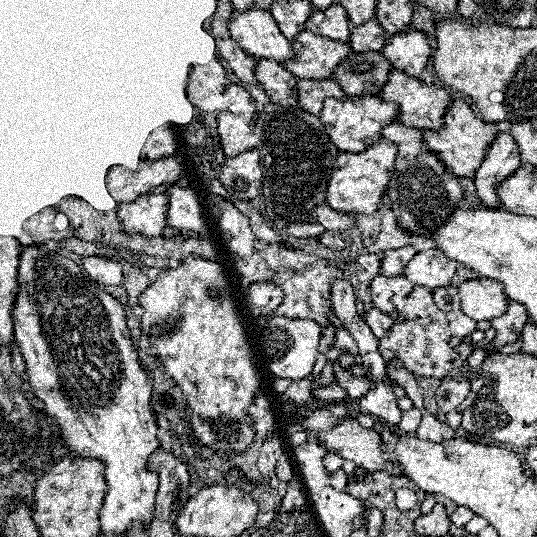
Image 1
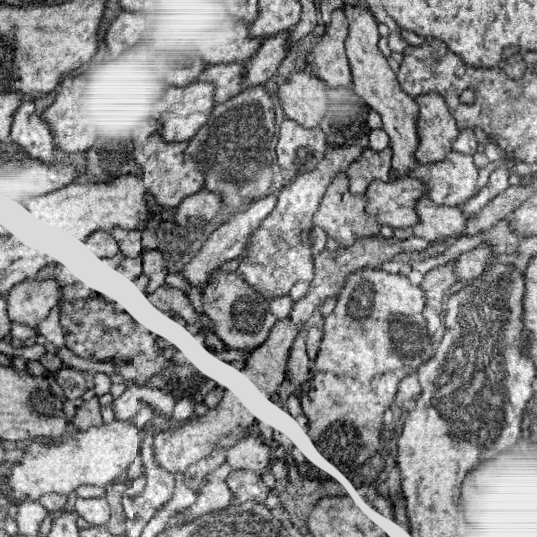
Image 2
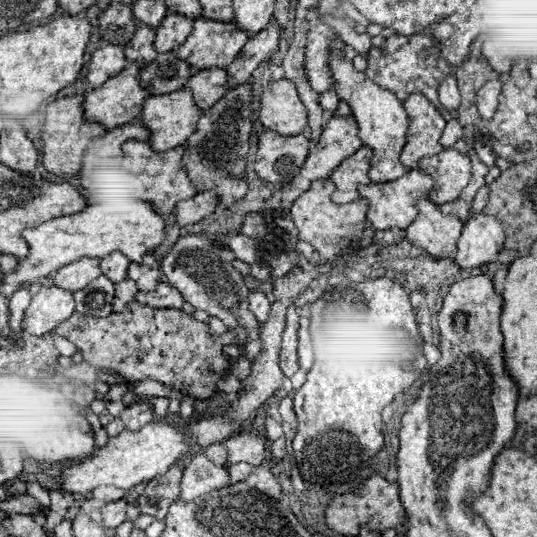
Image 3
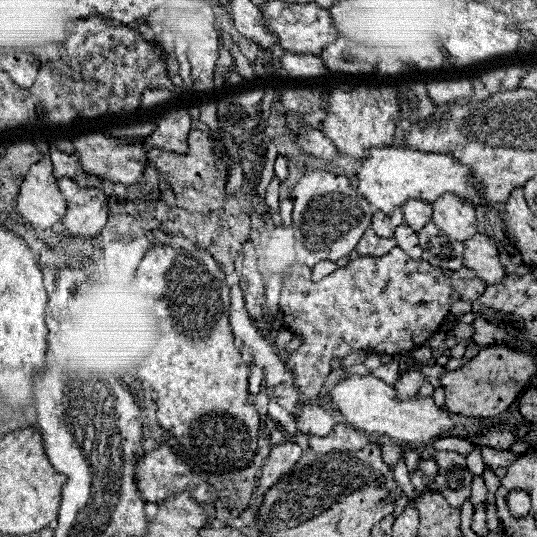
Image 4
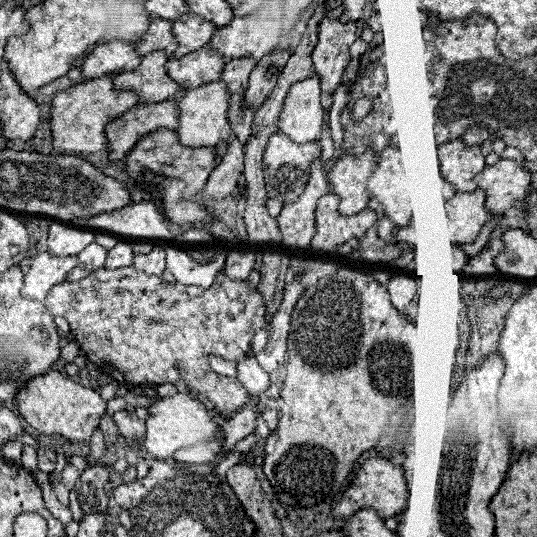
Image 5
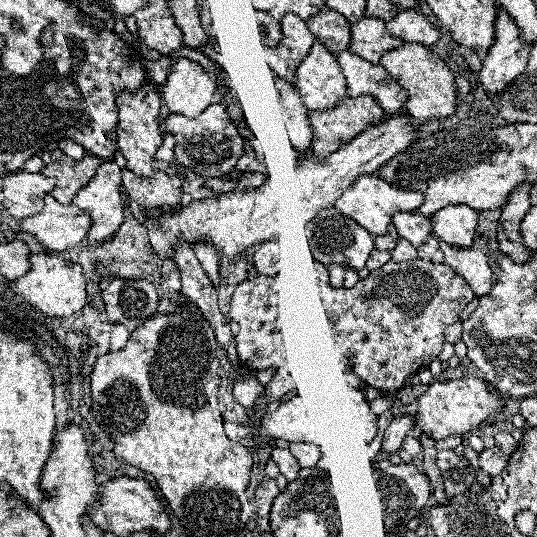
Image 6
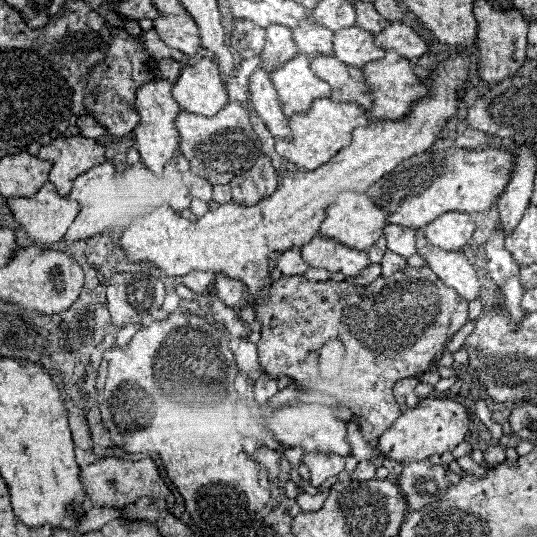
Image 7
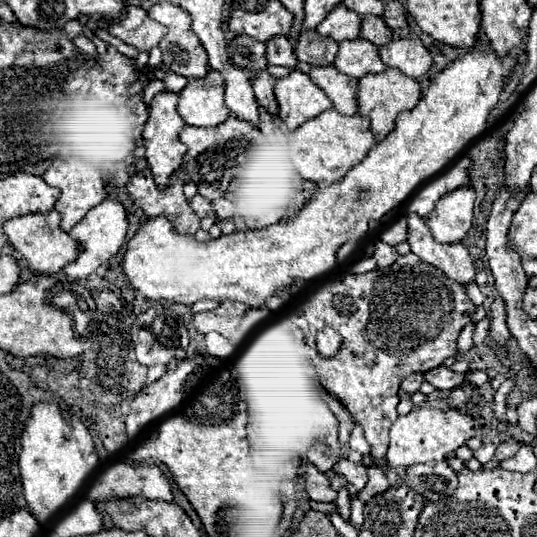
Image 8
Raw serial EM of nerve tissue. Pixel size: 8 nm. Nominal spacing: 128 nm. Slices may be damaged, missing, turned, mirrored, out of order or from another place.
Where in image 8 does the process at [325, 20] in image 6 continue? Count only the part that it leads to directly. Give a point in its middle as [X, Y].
[312, 49]

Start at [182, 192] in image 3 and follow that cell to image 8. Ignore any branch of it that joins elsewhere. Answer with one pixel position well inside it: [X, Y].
[322, 149]

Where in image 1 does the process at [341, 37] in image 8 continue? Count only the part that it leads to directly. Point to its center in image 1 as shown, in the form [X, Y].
[333, 23]

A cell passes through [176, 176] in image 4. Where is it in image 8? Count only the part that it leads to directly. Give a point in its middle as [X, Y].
[169, 202]

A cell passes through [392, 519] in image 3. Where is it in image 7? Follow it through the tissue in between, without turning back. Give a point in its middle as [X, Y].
[112, 482]

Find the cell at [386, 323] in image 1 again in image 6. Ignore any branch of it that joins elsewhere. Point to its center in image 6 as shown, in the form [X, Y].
[377, 260]

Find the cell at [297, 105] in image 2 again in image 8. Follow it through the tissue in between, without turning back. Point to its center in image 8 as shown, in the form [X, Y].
[201, 104]

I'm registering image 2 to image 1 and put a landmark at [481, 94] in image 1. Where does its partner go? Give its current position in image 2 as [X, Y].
[44, 82]

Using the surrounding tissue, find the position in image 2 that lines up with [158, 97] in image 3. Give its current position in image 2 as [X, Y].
[184, 81]

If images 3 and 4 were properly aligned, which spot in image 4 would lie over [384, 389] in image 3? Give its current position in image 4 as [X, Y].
[158, 363]

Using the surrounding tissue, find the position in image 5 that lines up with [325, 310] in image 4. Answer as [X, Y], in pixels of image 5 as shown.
[197, 334]

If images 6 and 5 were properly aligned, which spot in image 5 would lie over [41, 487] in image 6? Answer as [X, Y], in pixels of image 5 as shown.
[495, 461]

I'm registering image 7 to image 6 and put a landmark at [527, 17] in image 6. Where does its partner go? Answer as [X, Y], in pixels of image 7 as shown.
[522, 31]

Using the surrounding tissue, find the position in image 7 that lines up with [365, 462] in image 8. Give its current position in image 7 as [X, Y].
[351, 457]

